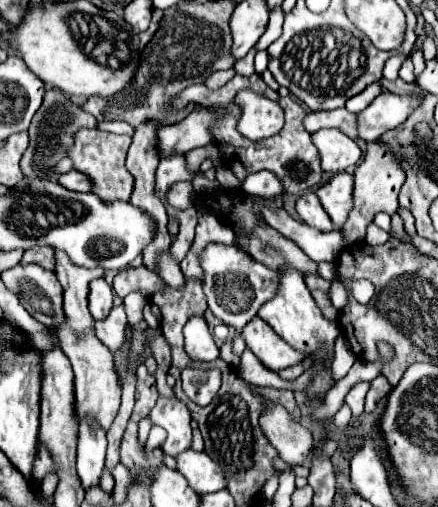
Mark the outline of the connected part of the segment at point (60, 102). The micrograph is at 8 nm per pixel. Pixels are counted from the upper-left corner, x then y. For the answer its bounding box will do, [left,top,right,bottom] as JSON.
[20,90,96,182]

